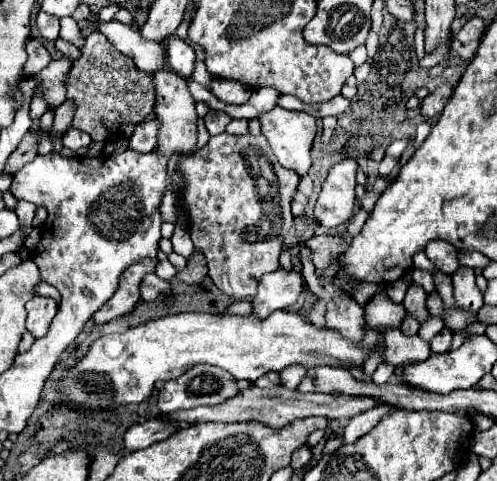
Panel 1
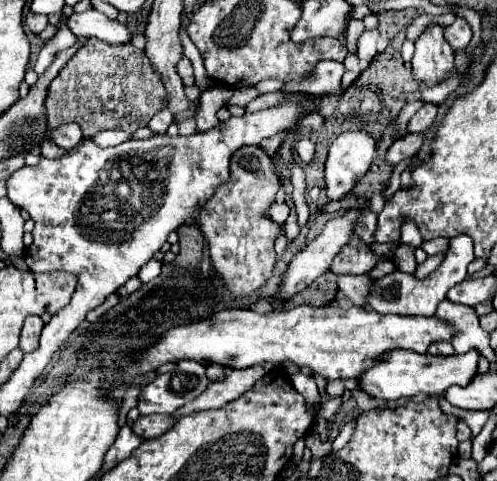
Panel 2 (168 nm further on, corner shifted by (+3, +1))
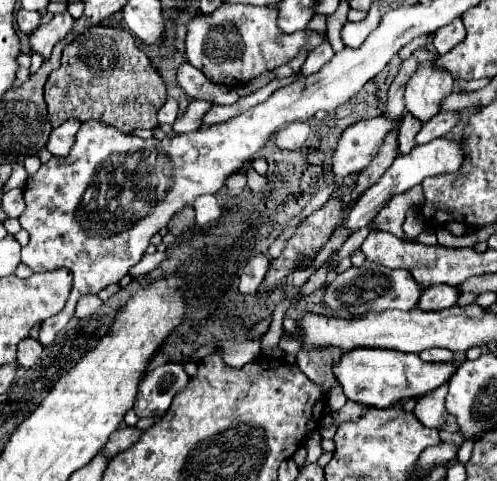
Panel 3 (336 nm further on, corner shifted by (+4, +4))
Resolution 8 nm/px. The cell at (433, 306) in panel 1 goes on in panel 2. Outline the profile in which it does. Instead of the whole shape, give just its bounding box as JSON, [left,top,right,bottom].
[368,235,474,315]

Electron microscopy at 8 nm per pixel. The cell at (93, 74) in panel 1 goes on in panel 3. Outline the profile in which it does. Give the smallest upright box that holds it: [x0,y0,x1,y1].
[45,26,167,134]

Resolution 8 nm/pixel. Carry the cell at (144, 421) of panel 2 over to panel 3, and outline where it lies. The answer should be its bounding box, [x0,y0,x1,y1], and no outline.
[101,424,143,460]

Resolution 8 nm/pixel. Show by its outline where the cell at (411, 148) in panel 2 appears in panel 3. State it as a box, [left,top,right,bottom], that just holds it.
[417,112,461,144]

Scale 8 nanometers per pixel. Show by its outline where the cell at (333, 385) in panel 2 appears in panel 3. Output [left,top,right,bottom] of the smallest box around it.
[297,348,341,392]

